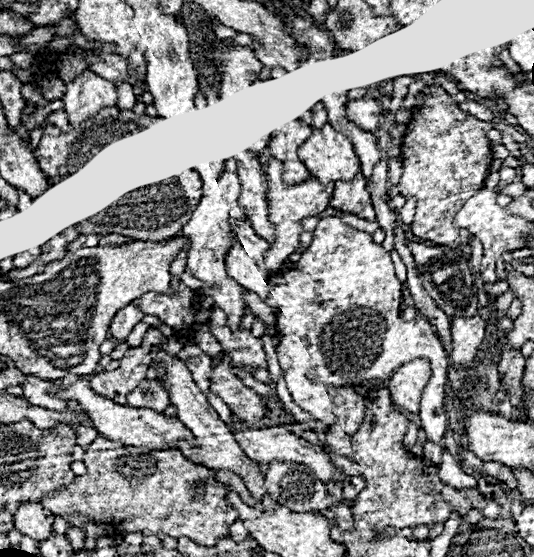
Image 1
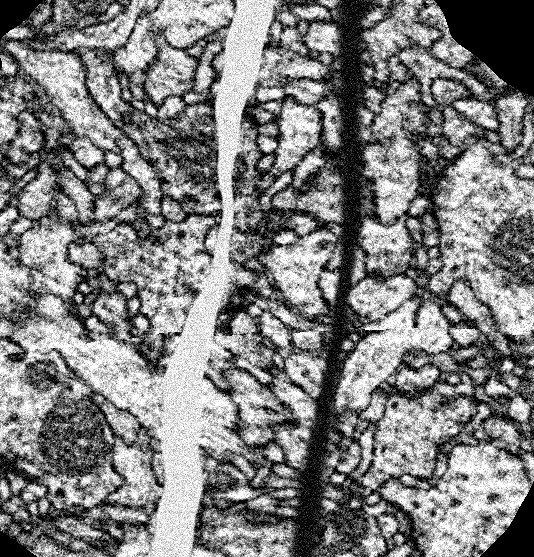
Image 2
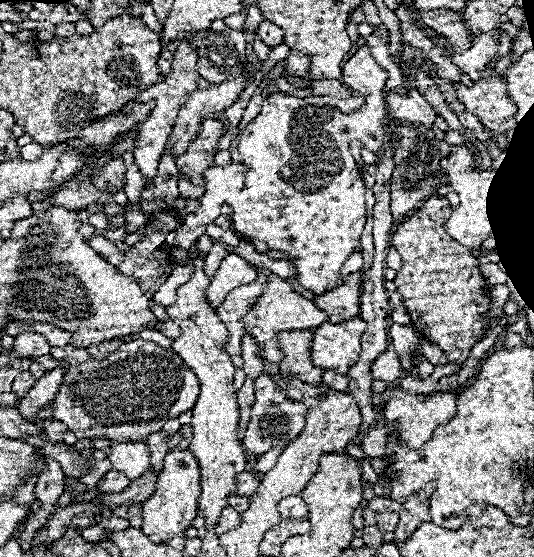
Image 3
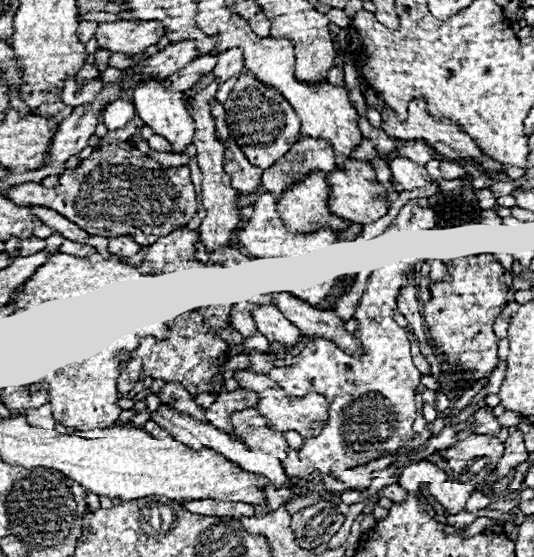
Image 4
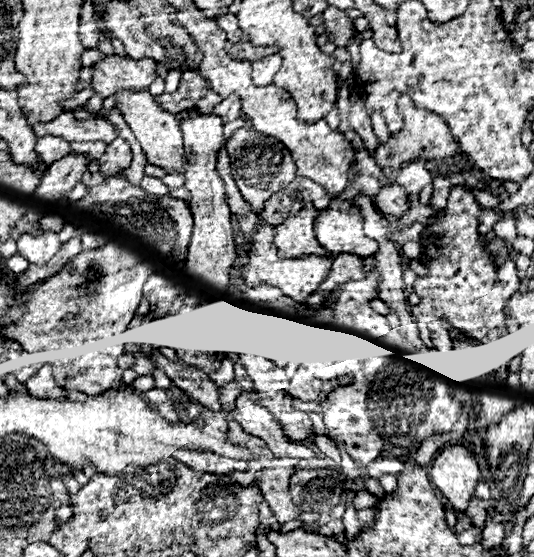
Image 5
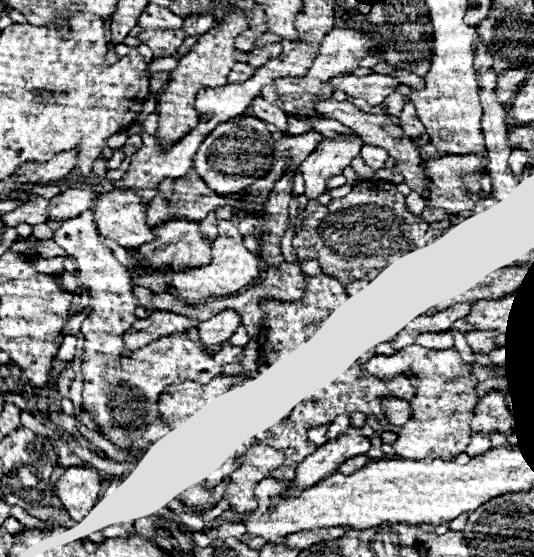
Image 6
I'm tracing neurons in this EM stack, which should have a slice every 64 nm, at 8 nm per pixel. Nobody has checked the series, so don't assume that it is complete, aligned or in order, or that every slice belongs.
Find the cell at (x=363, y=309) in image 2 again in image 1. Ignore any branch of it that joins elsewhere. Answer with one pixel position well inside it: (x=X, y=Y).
(x=328, y=155)

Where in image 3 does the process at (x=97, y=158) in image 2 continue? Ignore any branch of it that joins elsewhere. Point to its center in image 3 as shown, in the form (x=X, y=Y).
(x=27, y=343)

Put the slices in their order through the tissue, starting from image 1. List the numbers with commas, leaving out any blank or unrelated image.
1, 3, 5, 4, 6, 2

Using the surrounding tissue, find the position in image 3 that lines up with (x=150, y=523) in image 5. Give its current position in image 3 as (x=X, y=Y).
(x=55, y=69)

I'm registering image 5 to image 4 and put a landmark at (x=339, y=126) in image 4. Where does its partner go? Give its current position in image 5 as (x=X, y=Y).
(x=335, y=169)

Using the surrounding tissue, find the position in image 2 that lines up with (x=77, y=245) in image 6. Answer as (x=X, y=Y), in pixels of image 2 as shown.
(x=424, y=342)

